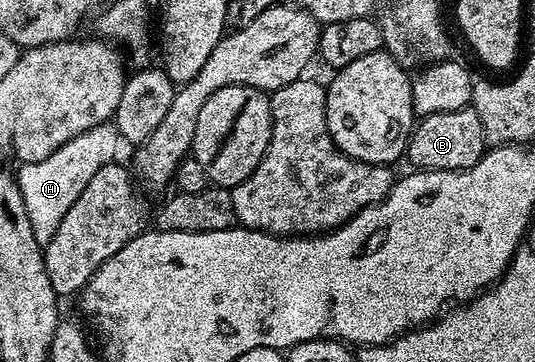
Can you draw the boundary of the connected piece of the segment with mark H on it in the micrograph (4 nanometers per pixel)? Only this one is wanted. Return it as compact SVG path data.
M114 121L102 122L97 124L97 128L91 128L82 138L74 138L69 140L69 144L61 144L61 148L53 152L53 156L45 156L45 160L36 162L25 162L18 167L17 181L25 200L25 212L29 212L29 224L33 224L33 236L37 236L40 246L47 246L49 240L53 240L61 220L65 220L65 212L69 212L69 208L73 208L73 200L81 196L83 188L78 181L75 183L75 177L79 174L79 165L83 158L103 149L102 161L114 162L119 146L121 147L121 139Z

